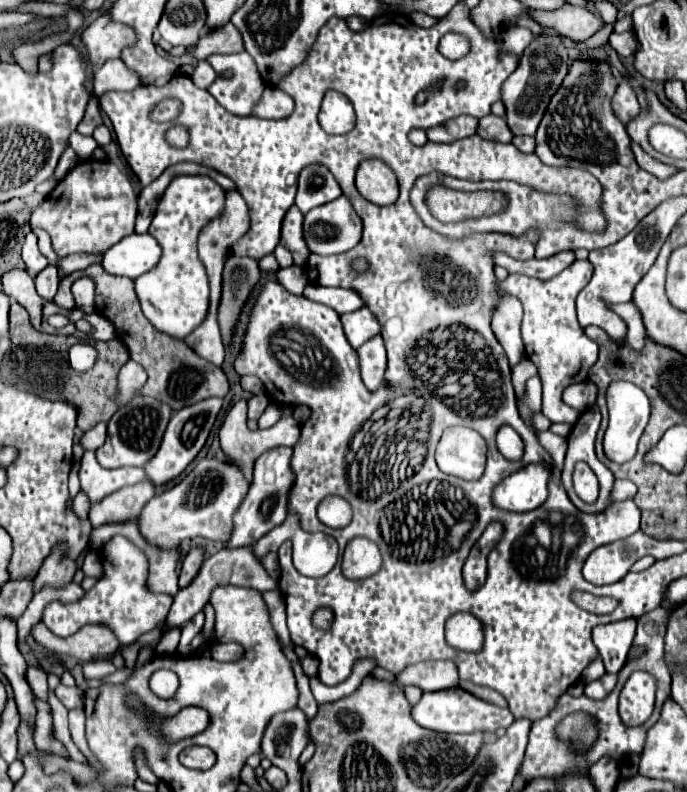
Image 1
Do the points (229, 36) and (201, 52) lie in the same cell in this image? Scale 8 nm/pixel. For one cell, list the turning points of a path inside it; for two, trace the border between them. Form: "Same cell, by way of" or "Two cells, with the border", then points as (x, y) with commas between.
Same cell, by way of (213, 42)

